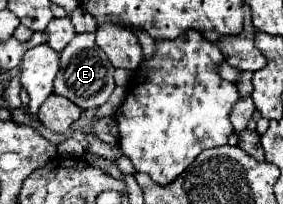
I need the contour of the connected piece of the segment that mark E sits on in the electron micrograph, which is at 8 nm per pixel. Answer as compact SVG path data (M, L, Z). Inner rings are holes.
M93 33L75 35L73 41L59 55L61 55L61 69L53 83L55 93L67 97L81 109L95 109L103 105L111 95L111 91L115 89L115 81L113 81L115 67L109 63L109 59L99 47L95 49L95 35Z

